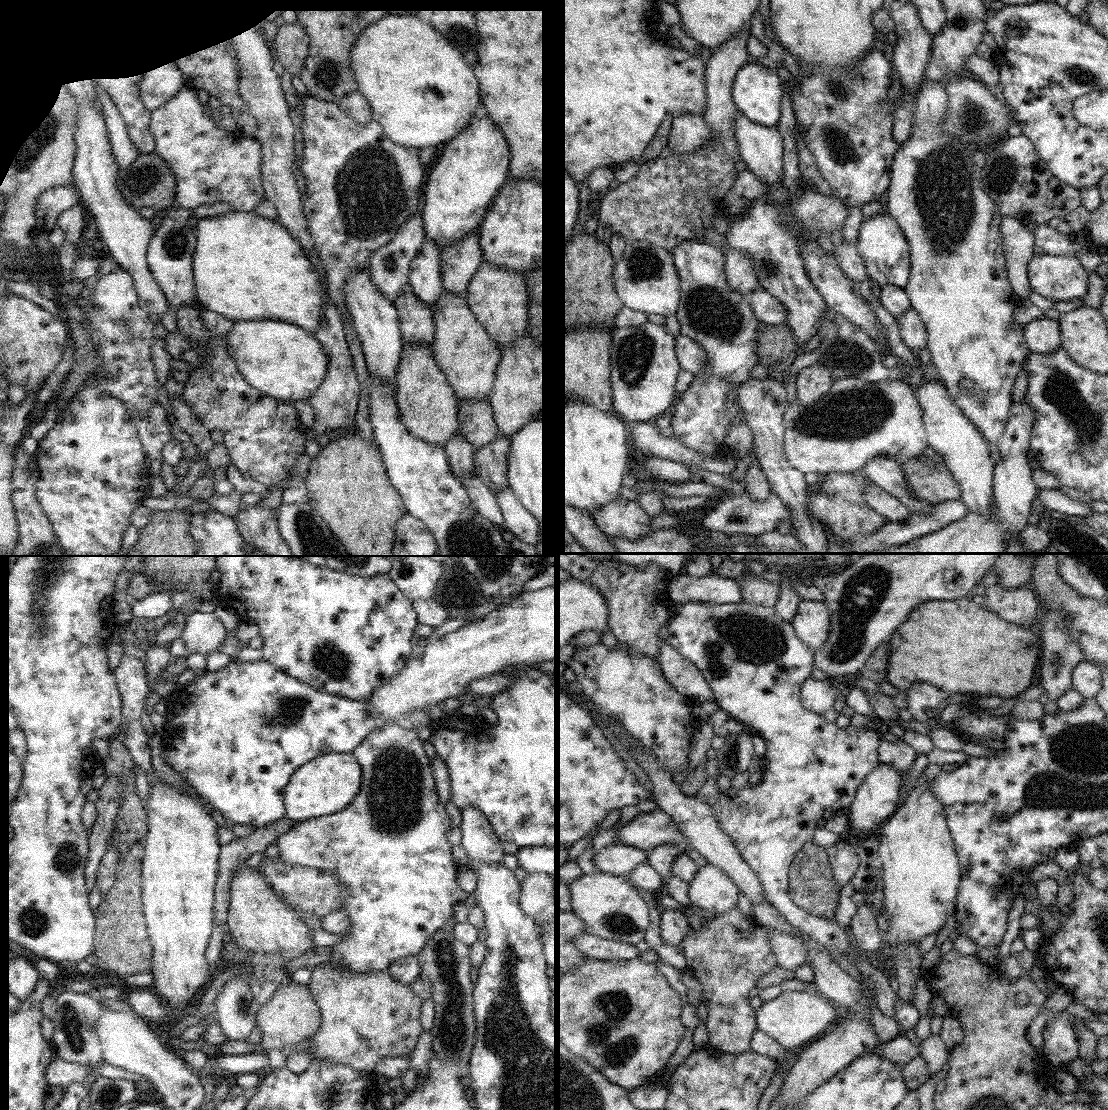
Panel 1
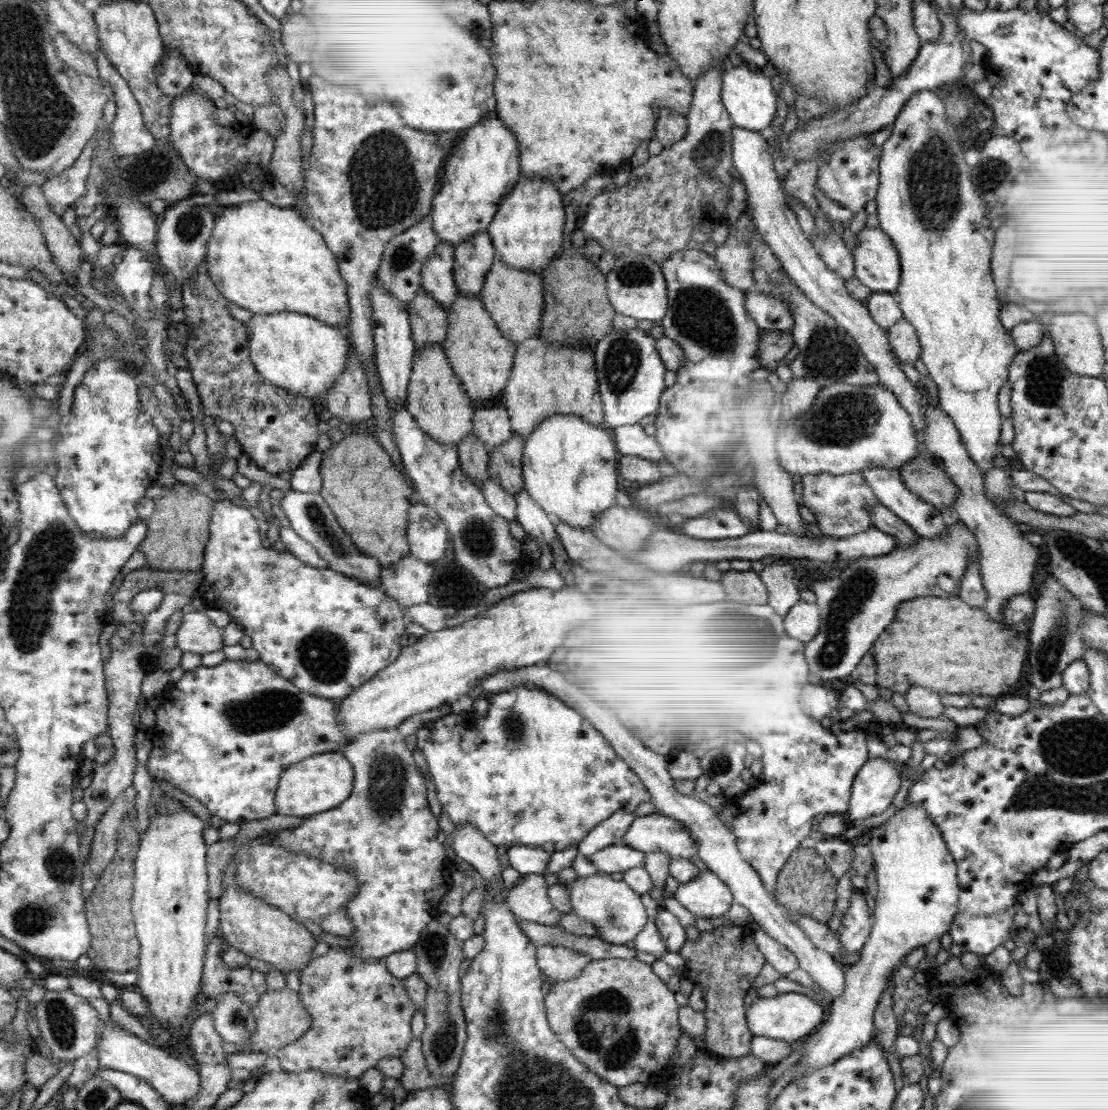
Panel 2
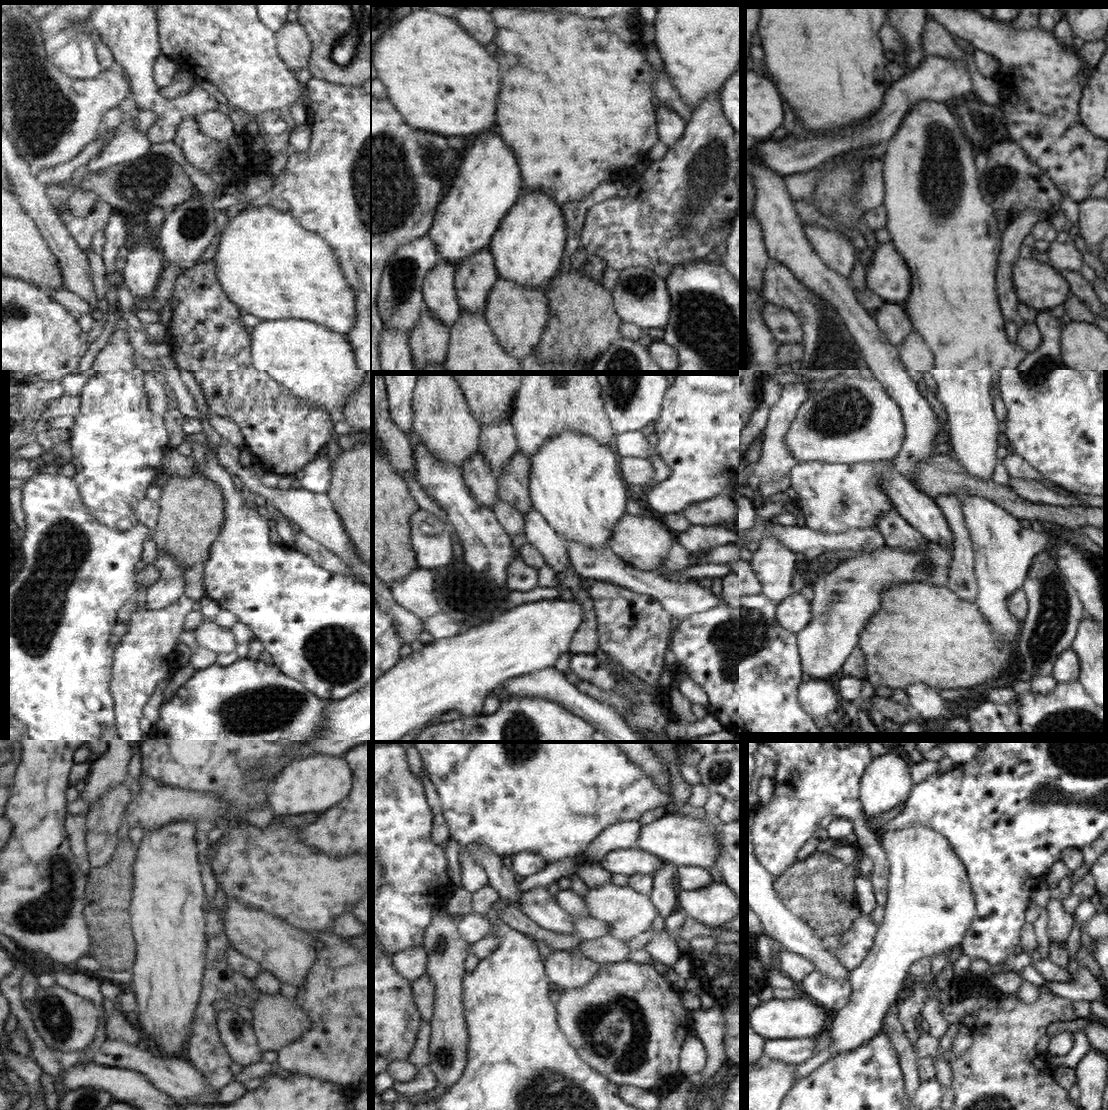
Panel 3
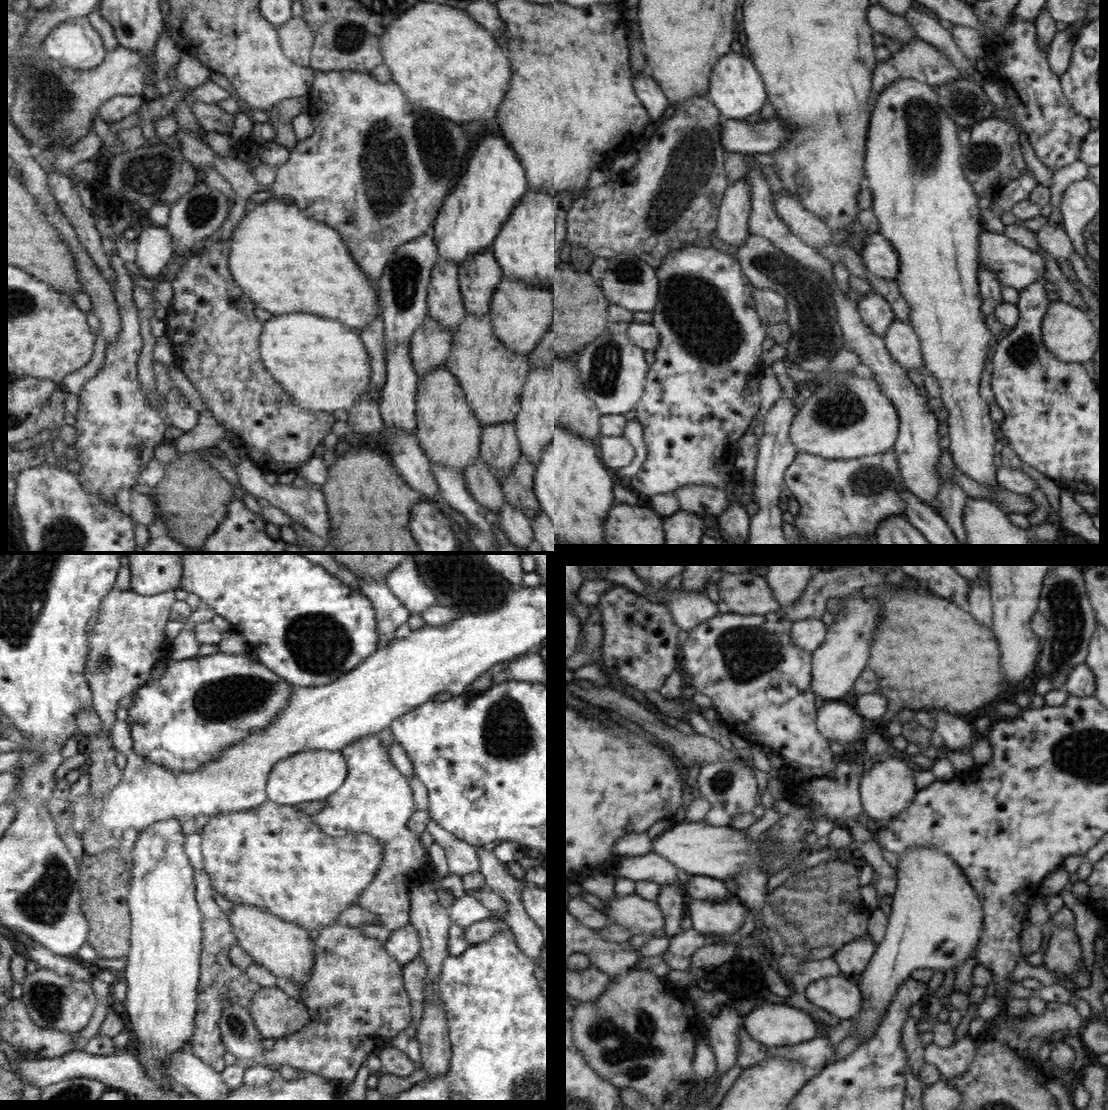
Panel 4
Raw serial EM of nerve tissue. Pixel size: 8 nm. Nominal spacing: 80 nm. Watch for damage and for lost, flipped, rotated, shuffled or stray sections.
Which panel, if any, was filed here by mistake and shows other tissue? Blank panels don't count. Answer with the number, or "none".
none

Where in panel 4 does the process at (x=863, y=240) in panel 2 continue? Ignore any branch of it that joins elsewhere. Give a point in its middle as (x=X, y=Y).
(x=878, y=256)

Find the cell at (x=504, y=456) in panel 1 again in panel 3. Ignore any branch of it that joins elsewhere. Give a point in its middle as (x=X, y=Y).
(x=514, y=483)

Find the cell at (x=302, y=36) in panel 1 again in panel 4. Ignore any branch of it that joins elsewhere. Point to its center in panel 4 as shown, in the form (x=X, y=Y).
(x=298, y=41)

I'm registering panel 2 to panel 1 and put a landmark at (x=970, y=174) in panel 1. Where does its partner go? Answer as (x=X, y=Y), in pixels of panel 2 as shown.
(x=959, y=178)

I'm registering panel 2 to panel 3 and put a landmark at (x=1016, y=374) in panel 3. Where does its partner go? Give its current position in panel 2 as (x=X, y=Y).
(x=1021, y=382)

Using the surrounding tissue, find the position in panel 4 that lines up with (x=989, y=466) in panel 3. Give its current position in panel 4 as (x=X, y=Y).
(x=984, y=463)

